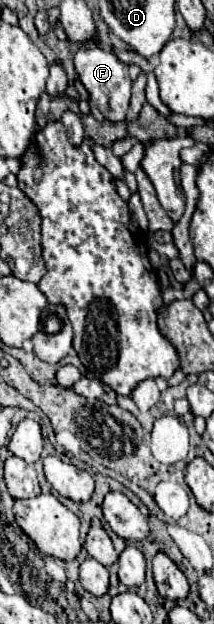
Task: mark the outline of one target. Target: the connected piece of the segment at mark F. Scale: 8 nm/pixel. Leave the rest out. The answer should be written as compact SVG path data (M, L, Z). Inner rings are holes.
M102 47L78 49L78 53L74 57L74 65L76 65L76 73L78 73L82 85L86 87L90 97L96 101L102 115L108 121L124 121L128 115L130 97L132 97L132 83L134 83L128 73L128 65L122 63L114 51L106 51Z

